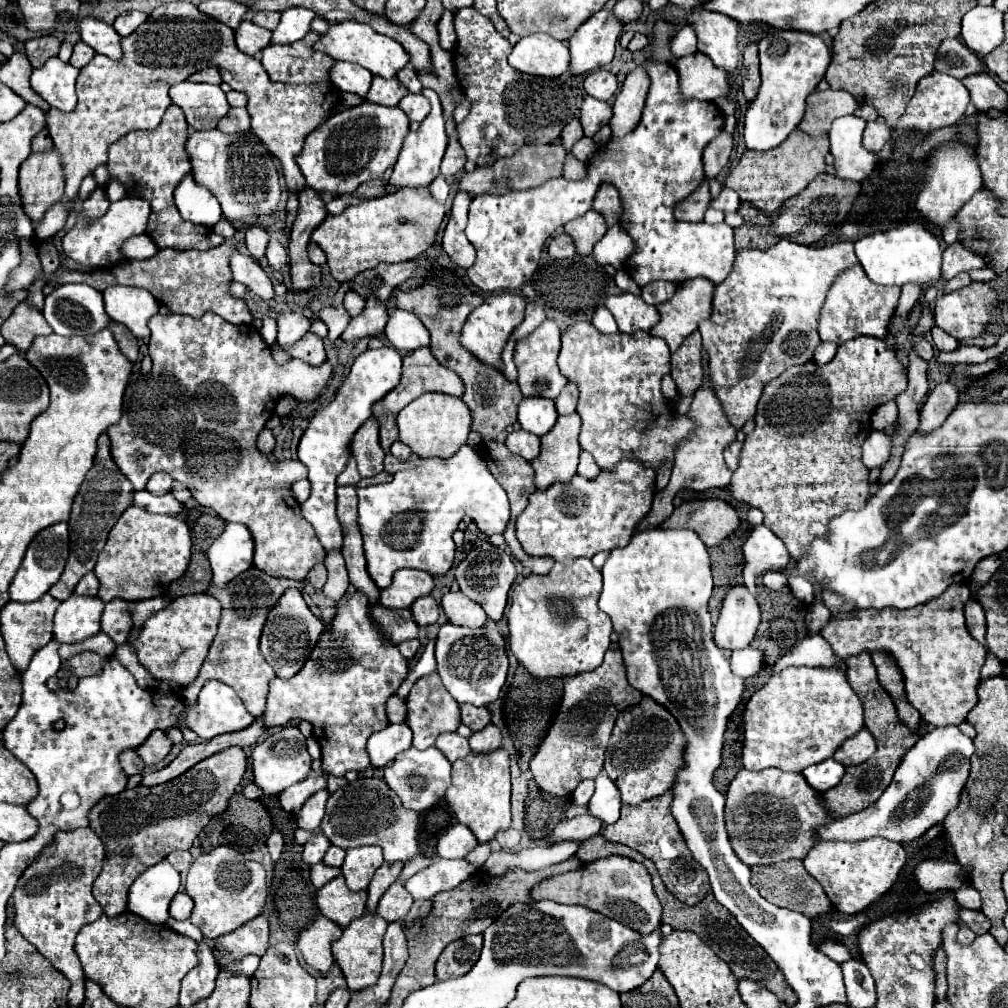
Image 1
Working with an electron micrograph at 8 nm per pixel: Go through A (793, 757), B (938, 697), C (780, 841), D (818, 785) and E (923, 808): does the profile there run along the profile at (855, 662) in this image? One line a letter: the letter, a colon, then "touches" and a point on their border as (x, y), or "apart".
A: touches (857, 696)
B: touches (858, 654)
C: touches (825, 807)
D: touches (837, 783)
E: touches (887, 787)

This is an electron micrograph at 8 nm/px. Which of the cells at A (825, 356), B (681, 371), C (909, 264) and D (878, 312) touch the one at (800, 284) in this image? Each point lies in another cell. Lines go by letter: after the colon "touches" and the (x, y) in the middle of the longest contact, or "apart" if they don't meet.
A: touches (814, 350)
B: touches (703, 351)
C: touches (855, 253)
D: touches (825, 297)

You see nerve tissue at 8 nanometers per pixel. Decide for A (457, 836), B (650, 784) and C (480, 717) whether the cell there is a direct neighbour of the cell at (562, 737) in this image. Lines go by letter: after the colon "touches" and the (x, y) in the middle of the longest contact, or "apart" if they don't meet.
A: apart
B: touches (613, 729)
C: apart

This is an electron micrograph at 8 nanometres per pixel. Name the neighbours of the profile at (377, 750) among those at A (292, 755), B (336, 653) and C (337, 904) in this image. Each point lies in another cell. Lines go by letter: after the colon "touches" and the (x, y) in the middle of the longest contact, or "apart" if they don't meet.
A: apart
B: touches (367, 740)
C: apart

